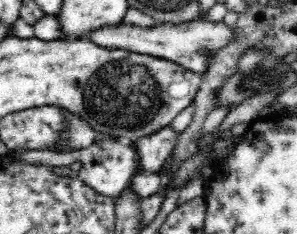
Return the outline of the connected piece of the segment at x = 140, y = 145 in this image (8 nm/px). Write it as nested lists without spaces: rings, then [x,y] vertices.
[[[163,127],[131,142],[137,151],[138,170],[158,173],[172,156],[177,137],[171,127]]]

